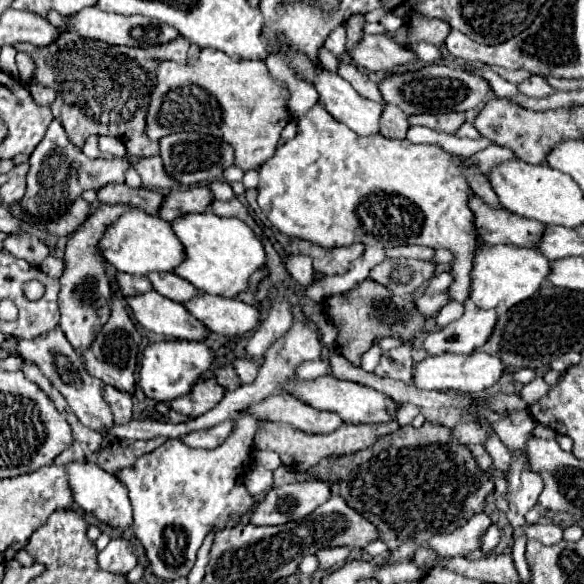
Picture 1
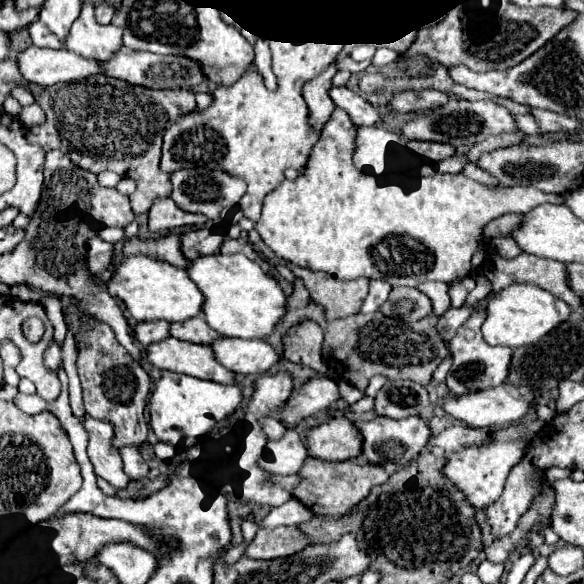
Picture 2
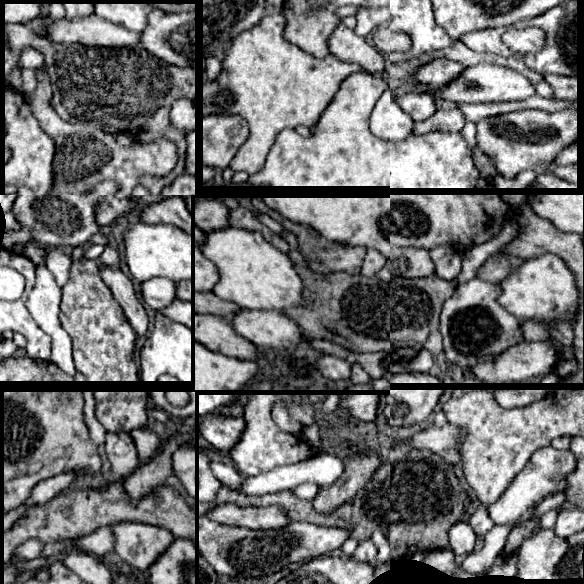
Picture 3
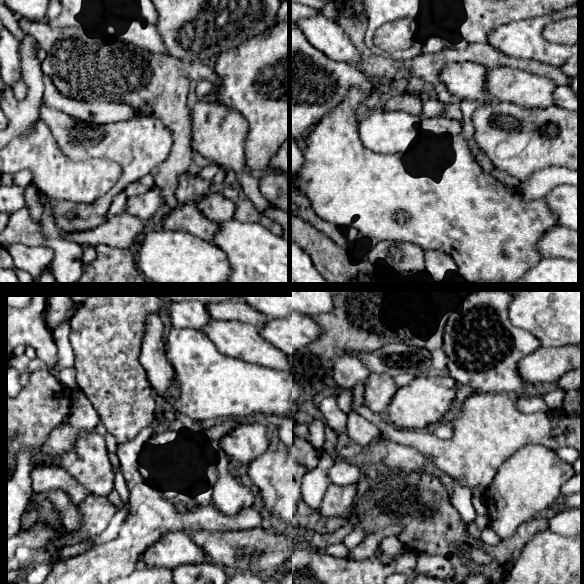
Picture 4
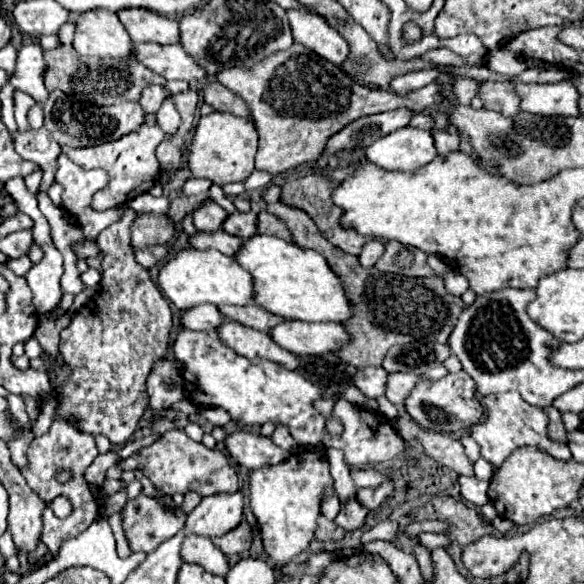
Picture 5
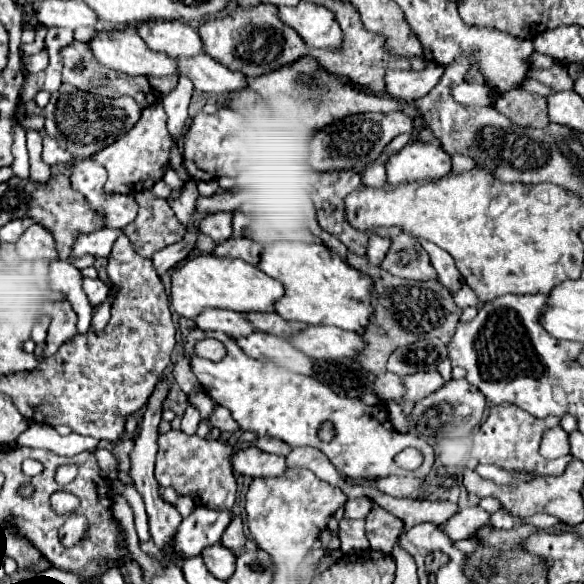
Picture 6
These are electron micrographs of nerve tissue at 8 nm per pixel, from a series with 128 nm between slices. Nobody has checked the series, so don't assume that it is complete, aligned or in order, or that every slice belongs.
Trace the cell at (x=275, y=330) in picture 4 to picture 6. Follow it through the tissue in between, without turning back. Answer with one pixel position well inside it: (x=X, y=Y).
(x=327, y=344)

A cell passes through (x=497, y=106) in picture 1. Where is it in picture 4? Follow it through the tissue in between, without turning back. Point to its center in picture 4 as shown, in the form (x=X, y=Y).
(x=519, y=140)

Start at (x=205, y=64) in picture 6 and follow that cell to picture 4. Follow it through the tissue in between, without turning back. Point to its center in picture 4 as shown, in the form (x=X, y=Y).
(x=143, y=36)

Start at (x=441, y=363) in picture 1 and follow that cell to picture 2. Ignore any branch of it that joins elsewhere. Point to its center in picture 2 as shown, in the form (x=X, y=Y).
(x=506, y=403)

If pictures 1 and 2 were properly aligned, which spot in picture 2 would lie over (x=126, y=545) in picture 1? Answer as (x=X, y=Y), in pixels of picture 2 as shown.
(x=133, y=583)

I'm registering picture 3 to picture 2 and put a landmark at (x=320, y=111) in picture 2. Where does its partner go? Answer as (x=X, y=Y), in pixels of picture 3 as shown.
(x=328, y=66)

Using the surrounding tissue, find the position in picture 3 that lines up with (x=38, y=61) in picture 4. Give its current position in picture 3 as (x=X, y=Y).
(x=48, y=75)

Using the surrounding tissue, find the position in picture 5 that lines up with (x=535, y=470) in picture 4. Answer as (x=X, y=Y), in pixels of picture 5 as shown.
(x=542, y=466)

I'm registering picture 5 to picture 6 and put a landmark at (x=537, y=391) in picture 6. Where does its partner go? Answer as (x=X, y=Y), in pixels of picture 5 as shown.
(x=539, y=386)

